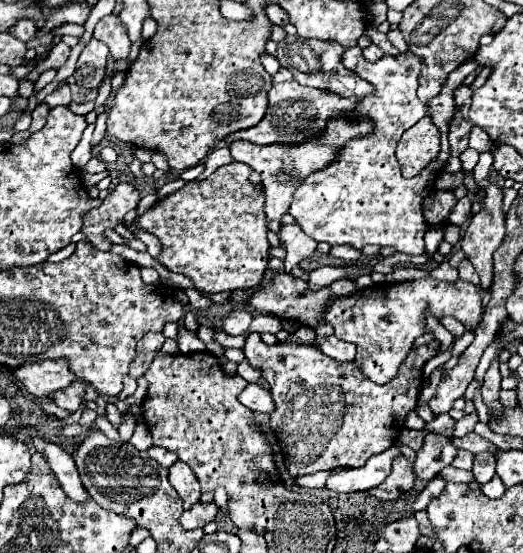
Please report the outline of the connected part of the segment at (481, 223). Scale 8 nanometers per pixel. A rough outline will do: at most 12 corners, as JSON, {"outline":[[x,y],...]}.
{"outline":[[488,184],[460,246],[492,286],[492,254],[504,240],[502,188]]}

